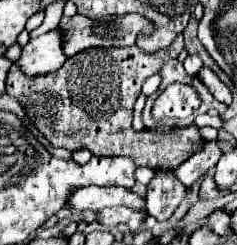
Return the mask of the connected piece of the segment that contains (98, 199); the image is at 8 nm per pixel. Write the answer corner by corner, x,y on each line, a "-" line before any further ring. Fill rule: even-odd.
81,186
75,188
67,200
67,206
75,212
83,210
101,210
109,206
129,206
143,210
145,200
127,188
97,188
97,186

